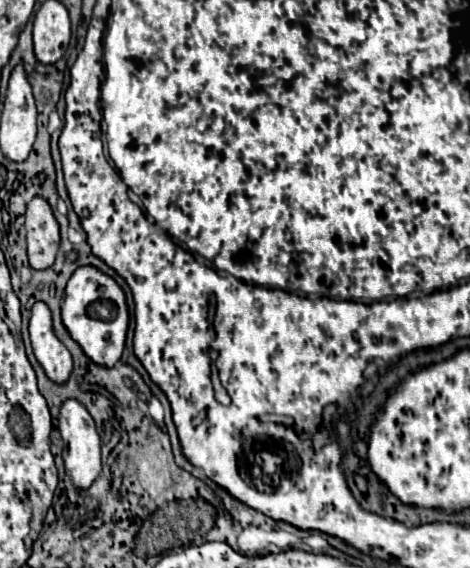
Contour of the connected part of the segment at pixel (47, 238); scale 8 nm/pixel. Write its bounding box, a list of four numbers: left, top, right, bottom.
[26,197,60,271]

